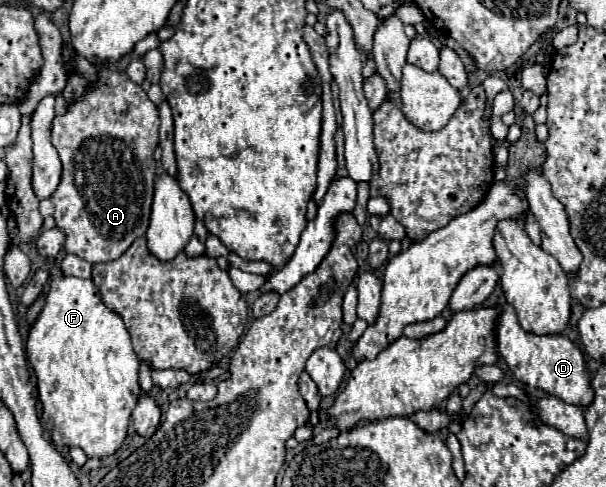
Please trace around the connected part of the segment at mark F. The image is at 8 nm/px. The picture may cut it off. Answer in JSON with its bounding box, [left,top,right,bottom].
[26,276,140,458]

